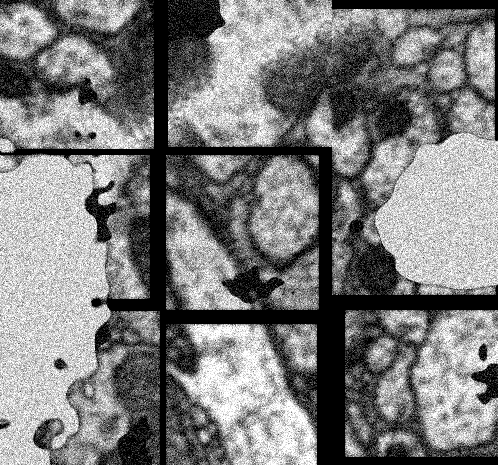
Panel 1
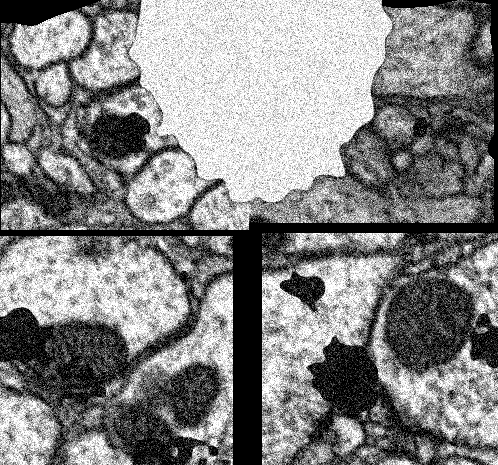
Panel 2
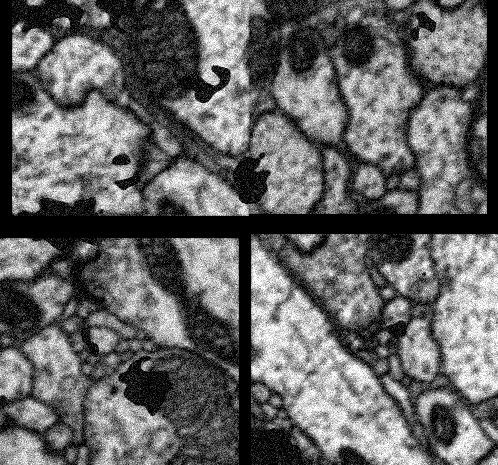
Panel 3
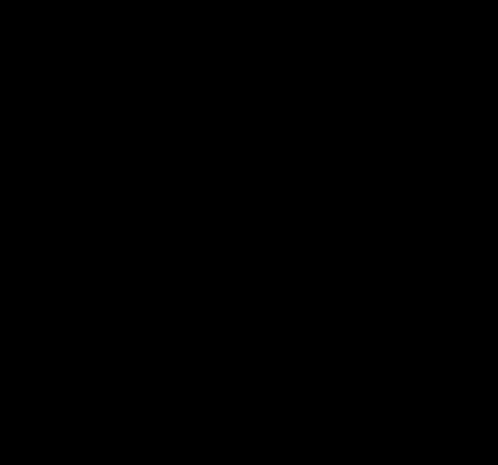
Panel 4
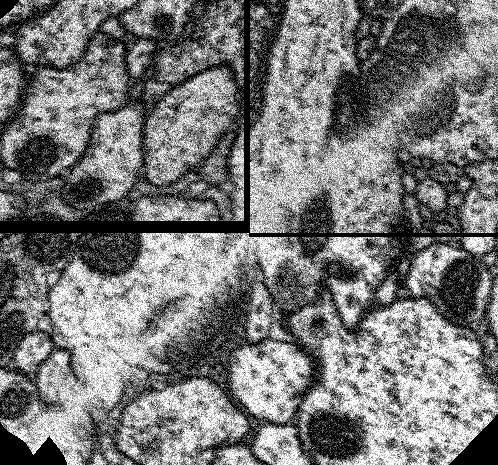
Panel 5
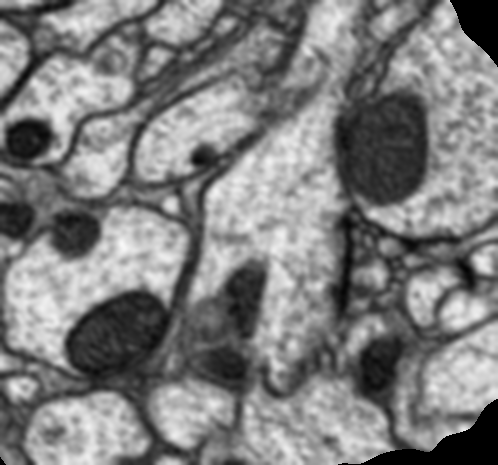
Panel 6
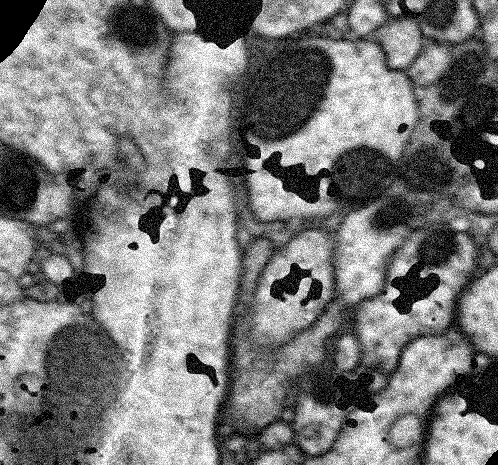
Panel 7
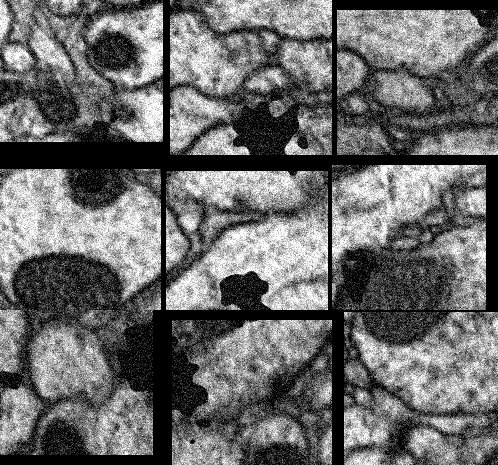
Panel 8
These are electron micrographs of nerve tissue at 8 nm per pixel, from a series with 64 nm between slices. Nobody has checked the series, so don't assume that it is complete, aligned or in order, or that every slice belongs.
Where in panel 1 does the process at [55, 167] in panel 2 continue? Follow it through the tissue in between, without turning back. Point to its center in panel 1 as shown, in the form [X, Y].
[417, 43]

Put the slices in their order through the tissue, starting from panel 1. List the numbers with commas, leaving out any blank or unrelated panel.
1, 3, 7, 5, 8, 6, 2

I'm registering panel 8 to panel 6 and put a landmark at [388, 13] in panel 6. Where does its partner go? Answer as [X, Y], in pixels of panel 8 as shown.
[471, 195]

